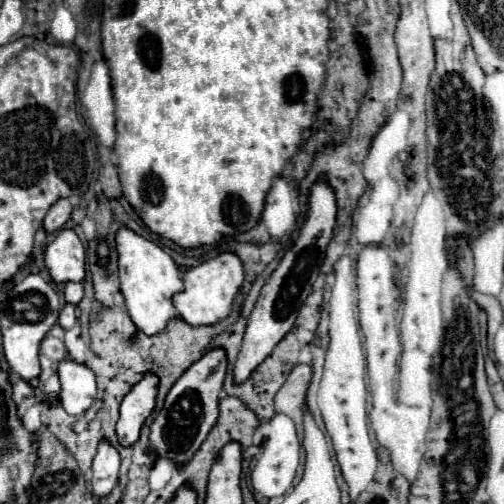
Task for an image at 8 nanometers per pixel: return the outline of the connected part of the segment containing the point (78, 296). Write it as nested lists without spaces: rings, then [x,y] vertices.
[[[67,283],[65,285],[65,301],[77,305],[83,299],[83,285],[81,283]]]

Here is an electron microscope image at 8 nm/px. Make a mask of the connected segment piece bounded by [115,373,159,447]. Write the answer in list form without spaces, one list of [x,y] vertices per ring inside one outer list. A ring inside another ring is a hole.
[[[147,373],[123,399],[119,409],[119,419],[115,425],[119,445],[129,447],[139,439],[139,431],[143,421],[151,415],[155,409],[155,397],[157,397],[157,385],[159,379],[153,373]]]

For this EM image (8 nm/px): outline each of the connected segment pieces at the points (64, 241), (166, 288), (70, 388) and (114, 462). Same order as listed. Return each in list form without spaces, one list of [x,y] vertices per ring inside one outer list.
[[[61,229],[45,249],[45,267],[53,281],[81,281],[85,277],[85,247],[73,229]]]
[[[119,229],[117,237],[117,253],[119,253],[119,279],[121,279],[121,293],[125,297],[125,307],[131,315],[131,321],[141,329],[145,335],[159,335],[165,331],[167,323],[177,317],[177,309],[173,307],[171,297],[183,291],[181,271],[175,261],[155,243],[139,237],[131,229]]]
[[[63,359],[59,363],[59,381],[61,381],[61,393],[59,393],[61,407],[69,415],[85,413],[91,407],[97,393],[95,373],[87,365]]]
[[[101,441],[97,447],[97,455],[93,459],[93,479],[91,479],[91,489],[95,497],[107,497],[113,487],[117,485],[119,477],[119,453],[109,441]]]

